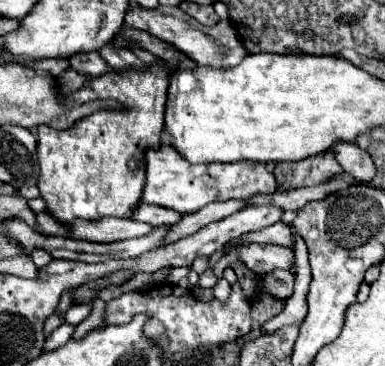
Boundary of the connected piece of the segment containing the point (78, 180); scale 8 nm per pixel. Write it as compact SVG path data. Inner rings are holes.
M158 60L158 64L150 64L148 70L138 72L108 72L104 76L92 78L84 88L66 96L66 104L78 106L90 100L116 100L124 106L120 112L98 110L92 116L78 120L68 130L52 130L46 126L38 126L38 164L40 178L38 190L46 202L46 212L64 226L74 224L74 220L102 220L106 216L114 218L130 218L134 208L140 202L144 178L146 178L146 150L160 148L160 132L164 128L164 106L166 106L166 90L168 90L168 70Z

